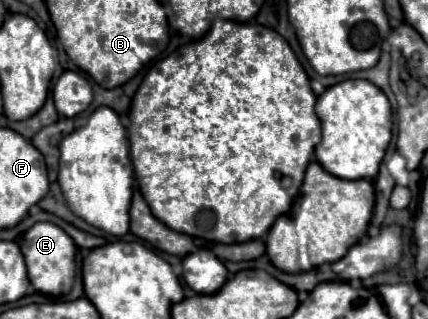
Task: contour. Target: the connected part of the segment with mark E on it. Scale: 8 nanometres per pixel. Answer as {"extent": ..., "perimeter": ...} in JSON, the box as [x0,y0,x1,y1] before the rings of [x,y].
{"extent":[20,223,76,295],"perimeter":[[[34,223],[20,239],[20,249],[26,259],[28,277],[36,291],[46,295],[66,295],[72,289],[72,283],[76,274],[76,245],[66,235],[64,229],[60,229],[54,223]]]}

